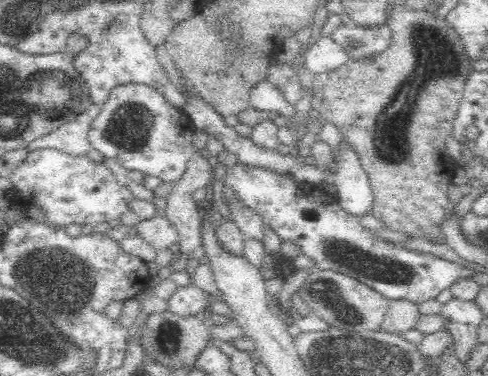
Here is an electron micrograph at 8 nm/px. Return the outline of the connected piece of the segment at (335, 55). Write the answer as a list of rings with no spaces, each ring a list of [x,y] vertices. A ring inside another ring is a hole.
[[[322,33],[316,42],[302,53],[305,70],[314,76],[335,72],[347,63],[345,51]]]

